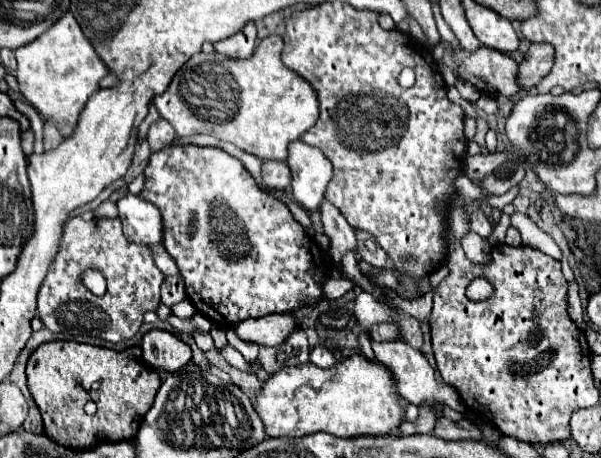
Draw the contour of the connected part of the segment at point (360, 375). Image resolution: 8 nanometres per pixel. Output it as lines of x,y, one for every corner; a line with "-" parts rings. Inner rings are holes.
353,353
345,361
321,369
313,363
301,367
285,367
271,375
257,393
255,411
265,423
269,437
305,437
325,431
335,437
387,435
397,429
403,417
403,407
397,403
395,381
381,363
371,363
363,355

